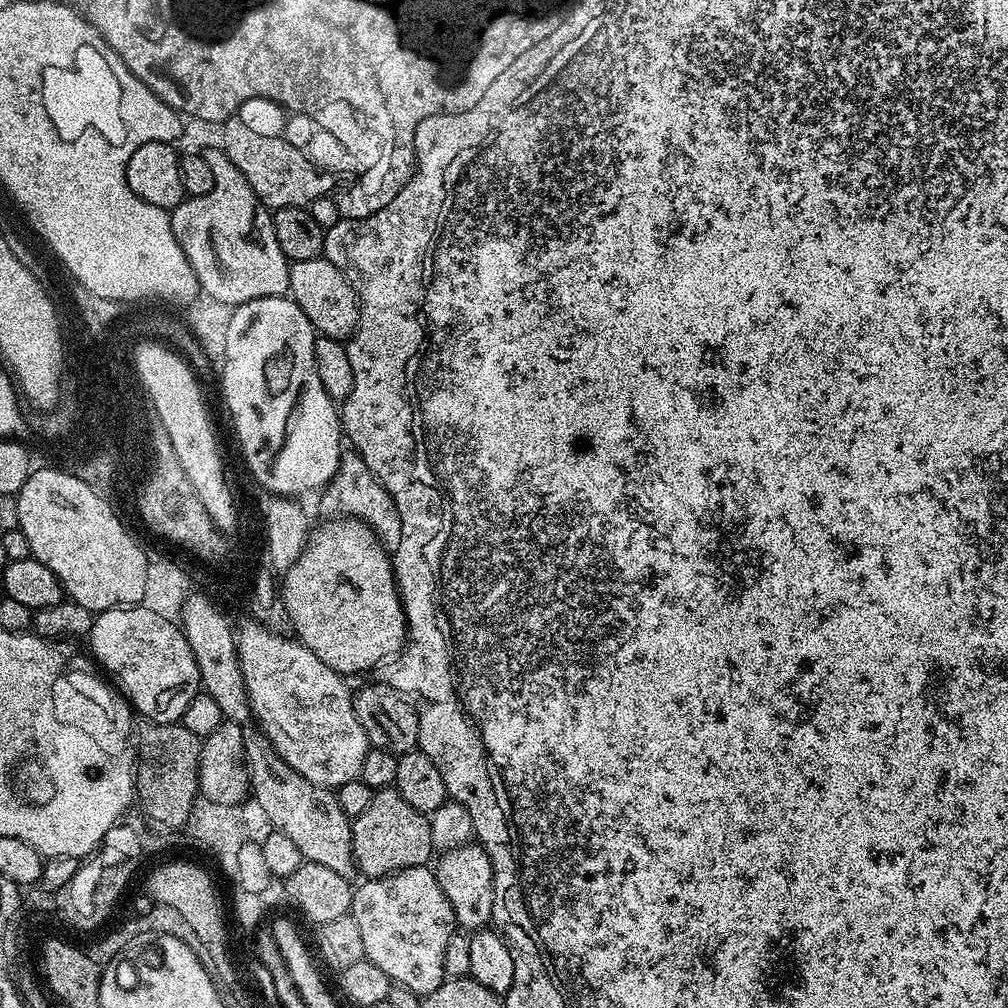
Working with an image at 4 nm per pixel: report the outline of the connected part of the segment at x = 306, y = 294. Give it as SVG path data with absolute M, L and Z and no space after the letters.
M323 258L291 261L288 292L319 335L344 342L355 333L360 323L360 302L351 279L337 265Z

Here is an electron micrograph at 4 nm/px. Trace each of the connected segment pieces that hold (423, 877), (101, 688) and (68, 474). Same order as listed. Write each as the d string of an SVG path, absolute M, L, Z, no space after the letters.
M431 867L407 868L401 872L391 872L388 876L373 876L365 879L364 884L356 884L352 894L351 916L358 922L358 931L362 934L362 946L365 957L382 970L393 984L401 984L415 996L429 996L445 980L444 959L446 946L458 925L454 910L438 886L438 878Z
M72 668L61 671L59 678L54 682L52 701L60 711L60 721L66 726L74 726L82 730L89 738L94 738L102 750L119 754L128 744L128 739L133 739L132 716L134 710L125 700L123 695L103 675L95 676L84 668Z
M60 466L29 471L26 482L15 495L18 502L18 522L26 542L30 542L31 559L42 562L60 579L67 599L86 606L93 614L108 608L136 606L146 594L146 566L149 557L144 556L136 540L124 529L125 521L90 486L73 472Z

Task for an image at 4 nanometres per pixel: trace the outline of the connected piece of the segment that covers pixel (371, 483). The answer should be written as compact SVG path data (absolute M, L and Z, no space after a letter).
M355 450L341 451L338 470L332 481L323 489L322 495L325 502L336 511L333 513L344 518L355 518L370 525L385 548L394 550L398 542L402 542L402 518L398 518L398 506L394 498L390 498L386 486L378 482L370 466L362 462L362 458Z

